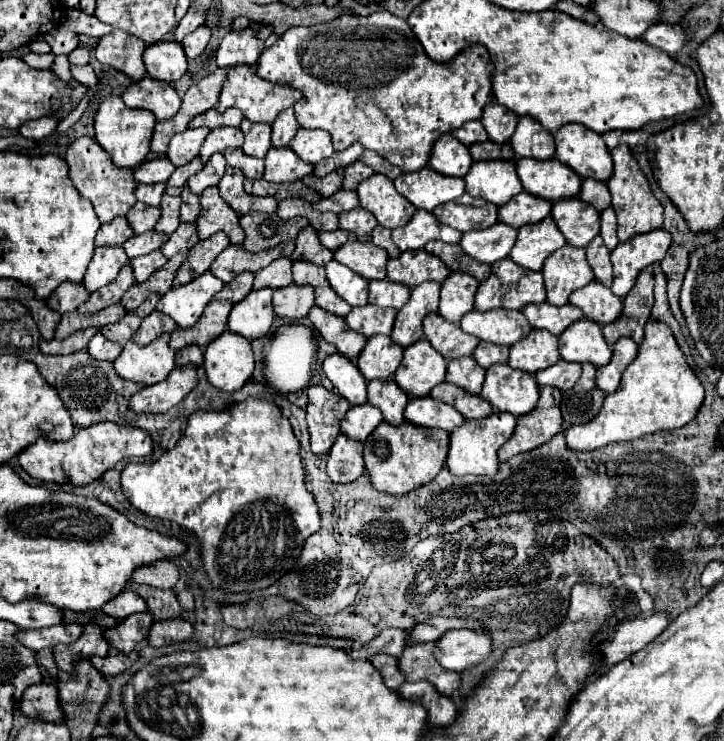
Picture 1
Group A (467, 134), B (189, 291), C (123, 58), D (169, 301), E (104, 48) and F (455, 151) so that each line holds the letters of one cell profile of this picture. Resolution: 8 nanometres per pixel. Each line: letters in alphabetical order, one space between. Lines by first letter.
A
B D
C E
F

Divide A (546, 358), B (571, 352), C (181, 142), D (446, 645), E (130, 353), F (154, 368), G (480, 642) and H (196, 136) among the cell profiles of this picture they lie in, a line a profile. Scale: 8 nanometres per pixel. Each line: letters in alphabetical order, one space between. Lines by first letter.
A
B
C H
D G
E F

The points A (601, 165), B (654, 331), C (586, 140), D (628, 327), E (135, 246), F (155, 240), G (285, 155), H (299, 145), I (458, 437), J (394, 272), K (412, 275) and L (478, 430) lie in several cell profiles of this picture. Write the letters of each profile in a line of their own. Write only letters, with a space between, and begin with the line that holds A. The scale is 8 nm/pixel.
A C
B
D
E F
G
H
I L
J K

